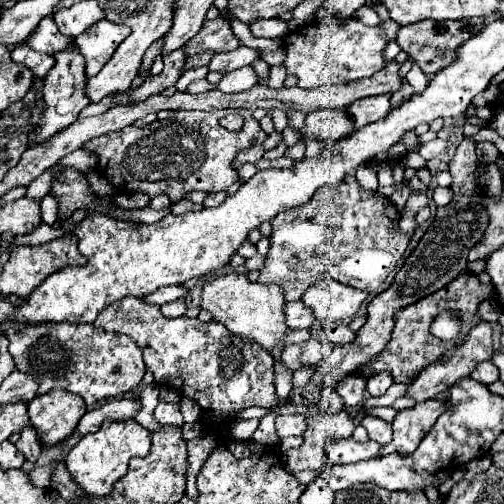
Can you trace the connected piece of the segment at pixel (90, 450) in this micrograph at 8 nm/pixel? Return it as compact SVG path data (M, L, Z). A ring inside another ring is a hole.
M105 420L95 434L83 436L65 456L65 466L71 478L91 496L107 496L113 484L127 474L127 464L133 456L147 456L151 448L151 432L137 420Z

